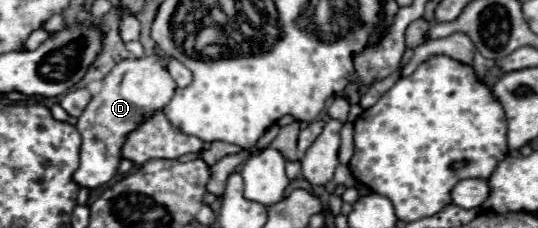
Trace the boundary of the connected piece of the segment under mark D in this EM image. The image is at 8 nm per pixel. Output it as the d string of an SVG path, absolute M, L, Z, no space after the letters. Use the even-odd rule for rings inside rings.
M142 56L130 58L116 64L110 74L104 78L104 86L100 94L96 94L82 116L78 118L78 132L82 136L80 148L80 168L74 172L74 182L82 188L98 188L106 184L118 170L120 164L120 148L128 132L132 132L140 120L148 118L156 110L162 110L176 90L176 82L168 74L162 58Z

